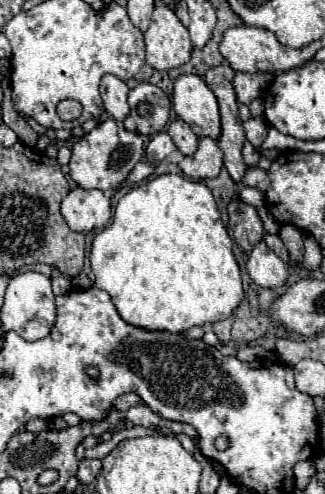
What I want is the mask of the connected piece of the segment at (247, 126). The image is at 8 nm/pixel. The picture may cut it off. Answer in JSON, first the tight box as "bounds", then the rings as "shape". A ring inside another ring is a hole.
{"bounds":[242,117,268,147],"shape":[[[252,117],[248,121],[242,123],[244,125],[244,131],[246,131],[246,139],[254,145],[254,147],[260,147],[260,143],[266,139],[268,135],[268,125],[266,125],[266,119],[262,117]]]}

